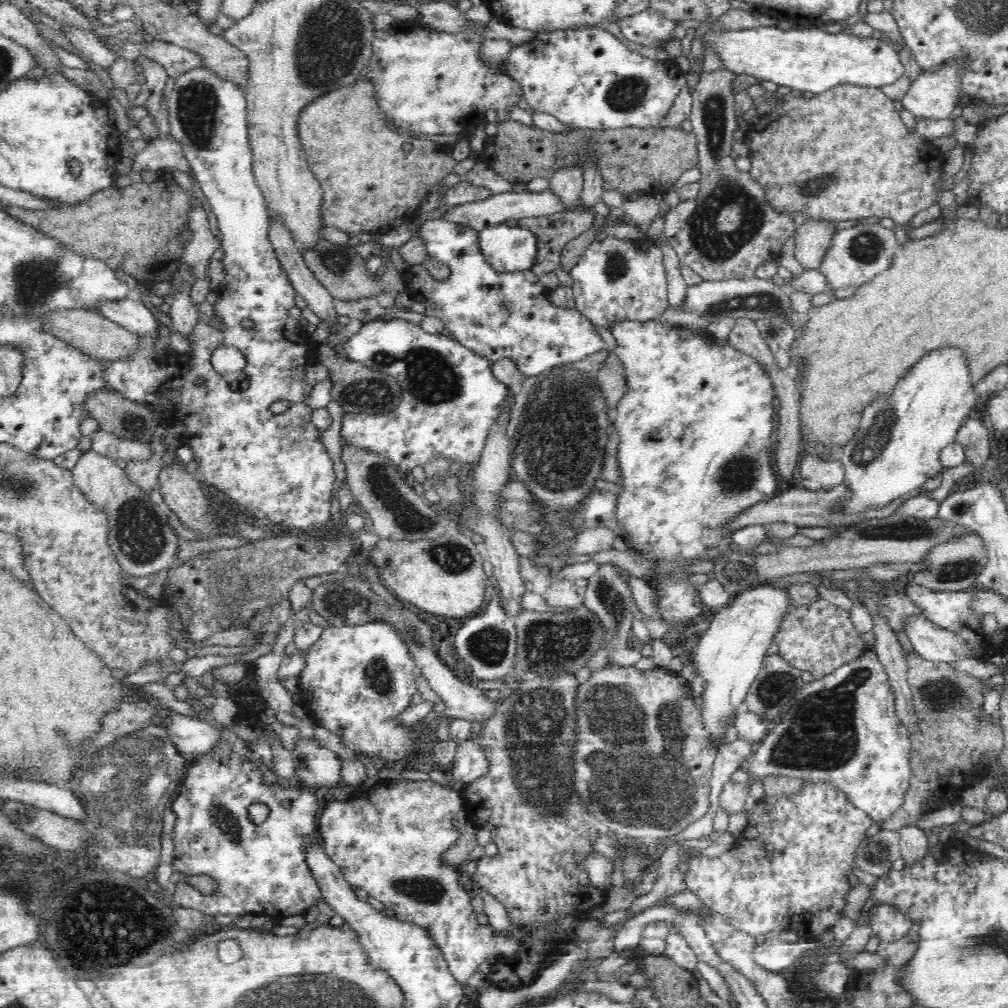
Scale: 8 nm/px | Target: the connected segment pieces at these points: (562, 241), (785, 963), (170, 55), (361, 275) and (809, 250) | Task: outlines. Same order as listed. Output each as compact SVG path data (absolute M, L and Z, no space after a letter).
M586 208L520 218L519 227L528 228L538 236L538 258L531 271L539 276L554 272L560 267L564 247L588 230L597 219L595 211Z
M785 938L773 941L759 942L752 950L754 962L770 972L783 972L794 961L802 958L811 945L800 939L798 942L788 942Z
M155 39L151 42L140 42L140 44L132 44L128 40L124 48L118 52L117 58L133 60L138 53L146 53L162 64L170 77L177 77L187 70L202 65L202 55L197 52Z
M331 241L322 242L322 246L316 246L312 252L301 254L308 265L312 269L315 277L321 282L321 285L329 290L329 293L336 300L360 300L360 298L377 298L382 292L392 292L394 295L400 292L408 292L406 278L399 274L398 271L386 269L382 276L370 274L366 268L366 259L364 259L356 251L355 246L348 243L337 244Z
M808 217L795 232L795 258L804 269L818 269L826 252L832 248L832 238L838 232L838 219Z

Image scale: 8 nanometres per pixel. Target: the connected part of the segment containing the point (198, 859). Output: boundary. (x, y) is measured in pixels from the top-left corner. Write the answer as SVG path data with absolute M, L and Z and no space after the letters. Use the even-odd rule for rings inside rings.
M204 754L197 757L197 762L192 764L188 771L186 772L186 778L182 785L182 790L179 790L178 796L174 799L172 804L172 811L176 814L176 824L172 832L174 836L174 841L176 844L176 853L174 853L174 860L172 862L172 867L174 871L185 874L186 876L199 876L206 875L211 877L218 884L217 890L213 894L203 895L194 888L192 884L187 884L180 881L175 888L175 893L173 894L170 902L174 906L180 906L184 908L196 908L202 911L206 915L231 915L240 918L247 913L269 915L272 919L278 920L282 917L301 915L306 916L306 913L312 906L316 906L322 901L322 896L320 889L318 887L317 881L313 877L313 872L309 868L308 863L308 853L309 849L313 845L320 845L323 847L325 841L320 837L316 826L316 814L318 814L318 800L314 790L304 790L298 788L285 788L278 782L273 783L263 783L262 775L256 766L248 761L244 754L230 754L230 755L212 755ZM254 804L262 804L268 808L268 818L260 824L255 824L248 819L249 808Z

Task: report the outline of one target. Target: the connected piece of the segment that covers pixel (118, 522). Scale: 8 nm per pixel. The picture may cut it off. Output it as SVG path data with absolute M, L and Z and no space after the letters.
M92 449L81 454L71 472L79 492L99 512L106 514L107 545L123 574L146 578L173 567L180 536L168 521L169 514L165 506L153 502L150 495L132 482L114 460Z

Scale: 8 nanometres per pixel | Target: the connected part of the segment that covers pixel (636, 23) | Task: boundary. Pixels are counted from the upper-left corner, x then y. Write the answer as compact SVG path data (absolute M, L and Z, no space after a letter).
M646 7L646 10L620 20L617 30L630 42L645 48L662 48L675 38L676 21L654 7Z

